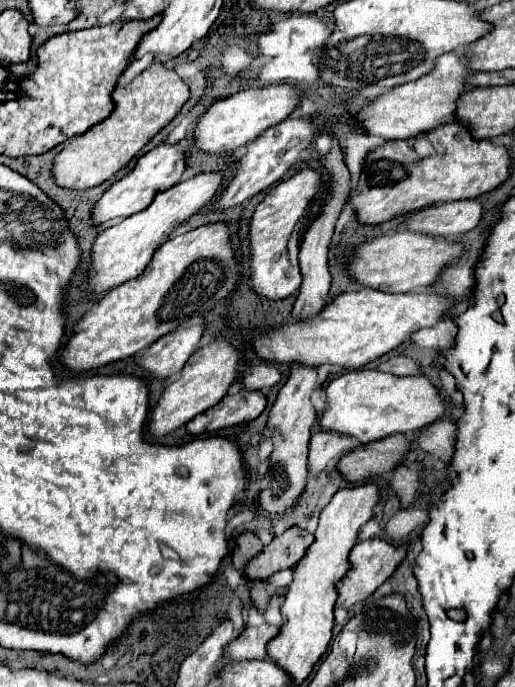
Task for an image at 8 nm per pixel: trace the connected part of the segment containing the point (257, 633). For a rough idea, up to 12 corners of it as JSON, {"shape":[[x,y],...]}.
{"shape":[[247,626],[227,646],[227,658],[265,660],[279,626]]}

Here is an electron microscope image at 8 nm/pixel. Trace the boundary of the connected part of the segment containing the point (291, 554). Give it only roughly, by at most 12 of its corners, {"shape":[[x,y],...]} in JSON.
{"shape":[[293,526],[249,562],[245,574],[265,580],[295,568],[313,534]]}

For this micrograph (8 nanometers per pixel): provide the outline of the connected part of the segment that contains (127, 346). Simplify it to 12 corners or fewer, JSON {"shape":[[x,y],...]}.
{"shape":[[227,224],[175,236],[77,322],[61,360],[133,356],[237,284]]}

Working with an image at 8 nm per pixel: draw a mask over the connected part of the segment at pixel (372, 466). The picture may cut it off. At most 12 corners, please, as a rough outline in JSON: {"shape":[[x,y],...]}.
{"shape":[[395,434],[345,454],[349,482],[395,470],[411,456],[411,438]]}

